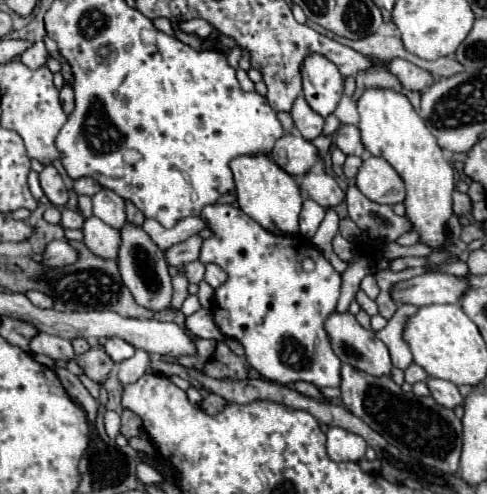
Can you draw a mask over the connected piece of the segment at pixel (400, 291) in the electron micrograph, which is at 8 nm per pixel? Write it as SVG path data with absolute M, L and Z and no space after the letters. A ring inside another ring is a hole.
M425 273L409 281L399 281L389 289L395 303L409 303L415 307L433 303L455 303L459 301L461 291L465 291L465 279L443 273Z

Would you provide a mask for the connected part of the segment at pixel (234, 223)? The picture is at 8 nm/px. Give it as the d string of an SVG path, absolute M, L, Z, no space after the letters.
M213 203L205 207L201 217L209 223L213 237L203 241L199 261L215 263L229 275L229 279L215 289L211 307L215 323L219 325L223 335L237 339L245 347L247 363L269 381L283 385L309 381L315 387L339 387L341 361L333 353L329 337L325 335L325 315L329 315L329 311L335 311L341 291L341 275L333 269L333 265L315 247L309 247L305 239L273 235L233 205Z

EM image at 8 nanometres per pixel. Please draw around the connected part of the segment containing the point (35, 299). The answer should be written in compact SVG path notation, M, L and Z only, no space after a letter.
M27 291L25 295L27 295L27 299L29 299L33 305L37 305L37 307L43 307L43 309L53 307L51 297L49 297L49 295L45 295L45 293L41 293L41 291Z

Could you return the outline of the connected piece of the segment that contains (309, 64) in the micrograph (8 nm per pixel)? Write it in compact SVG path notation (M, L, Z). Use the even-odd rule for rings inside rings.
M311 53L301 63L301 75L309 107L321 117L331 115L343 95L343 75L337 65L319 53Z

